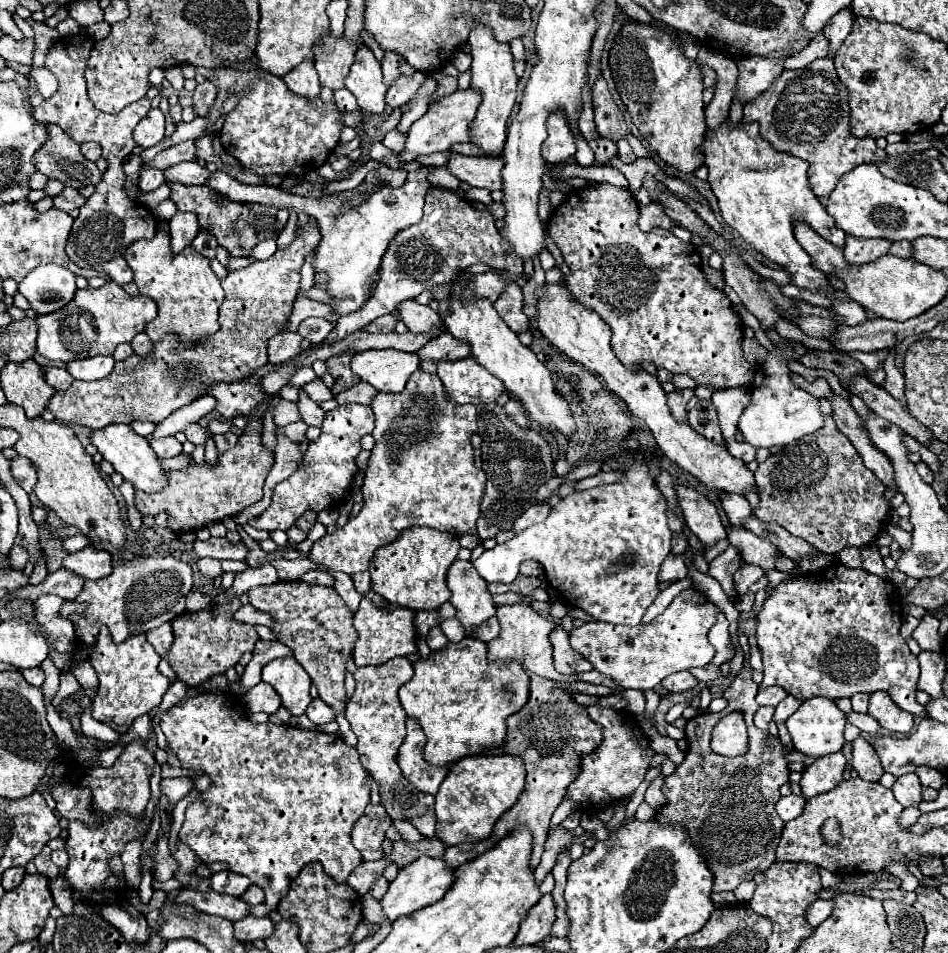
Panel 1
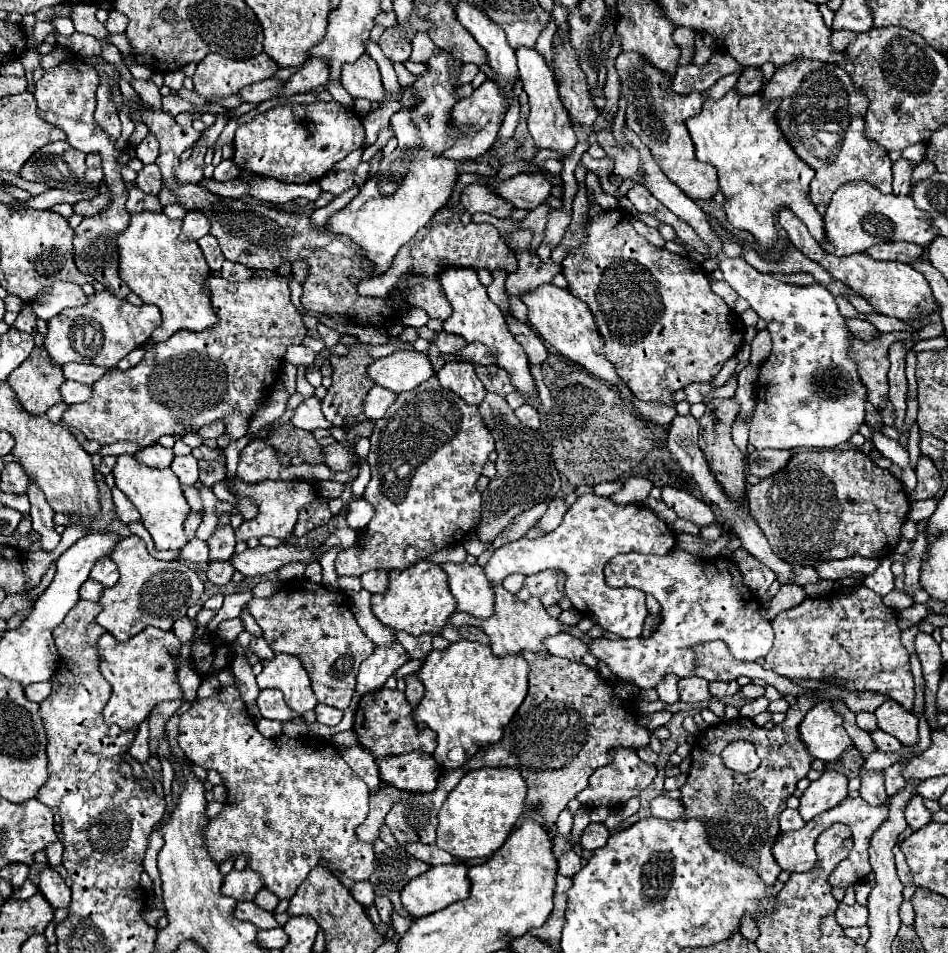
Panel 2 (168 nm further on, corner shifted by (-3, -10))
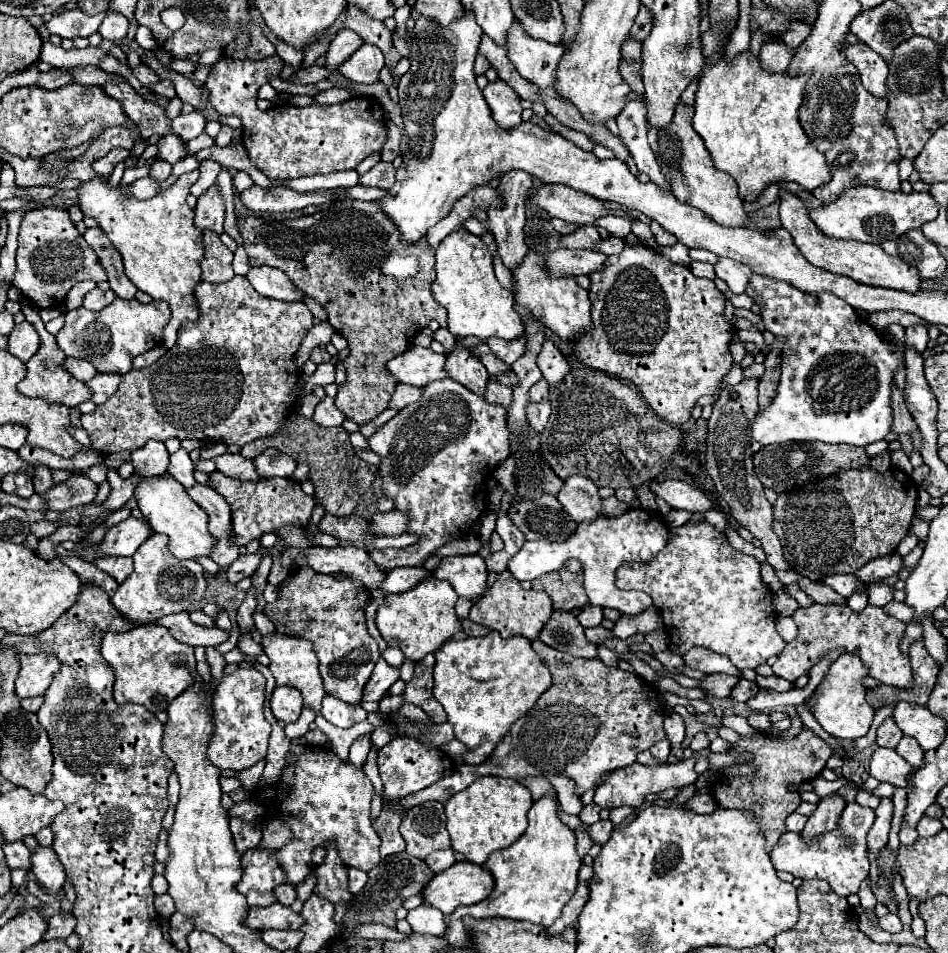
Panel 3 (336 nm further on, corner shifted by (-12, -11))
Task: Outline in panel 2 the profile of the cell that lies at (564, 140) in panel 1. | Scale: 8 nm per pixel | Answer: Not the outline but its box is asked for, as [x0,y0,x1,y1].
[515,47,577,155]

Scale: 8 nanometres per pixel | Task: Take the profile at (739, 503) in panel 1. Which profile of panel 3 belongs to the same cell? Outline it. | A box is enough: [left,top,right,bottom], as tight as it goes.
[798,576,846,604]

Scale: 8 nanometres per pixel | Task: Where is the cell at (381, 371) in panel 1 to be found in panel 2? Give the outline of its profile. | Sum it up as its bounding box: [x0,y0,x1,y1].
[367,351,435,393]

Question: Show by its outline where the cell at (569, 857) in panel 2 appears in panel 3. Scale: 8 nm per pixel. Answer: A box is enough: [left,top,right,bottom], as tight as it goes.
[576,824,592,858]

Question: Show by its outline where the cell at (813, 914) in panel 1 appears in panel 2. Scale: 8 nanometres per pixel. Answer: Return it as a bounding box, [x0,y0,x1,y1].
[837,903,867,927]

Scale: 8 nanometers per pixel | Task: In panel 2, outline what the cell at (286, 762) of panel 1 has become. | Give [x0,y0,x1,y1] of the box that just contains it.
[177,683,375,899]

